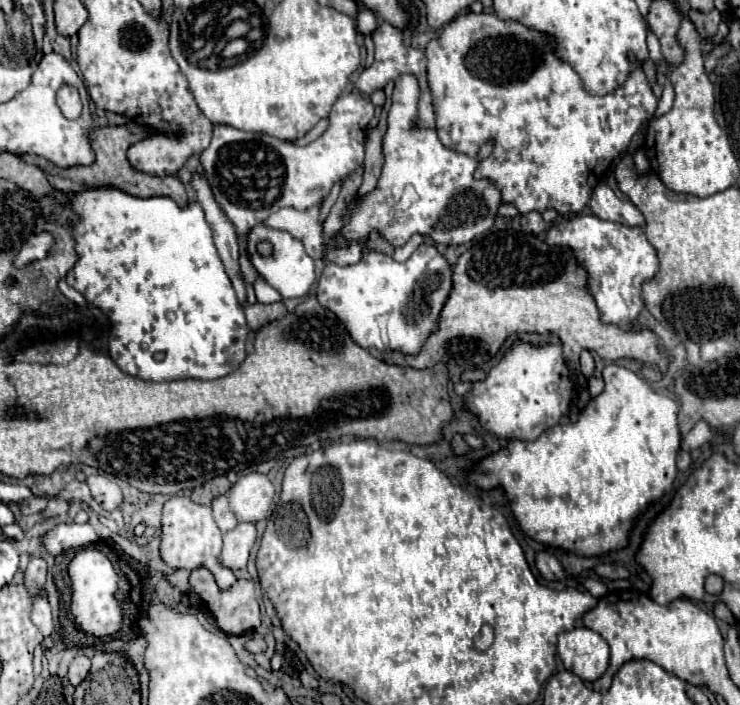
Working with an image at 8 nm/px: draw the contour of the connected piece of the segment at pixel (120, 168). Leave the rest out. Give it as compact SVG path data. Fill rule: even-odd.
M129 121L129 125L121 125L121 127L95 127L89 133L89 141L91 147L95 151L95 161L93 165L73 165L73 167L59 167L43 157L37 155L19 155L19 159L23 159L25 163L37 165L45 177L49 179L53 189L59 191L81 191L87 187L101 187L101 185L113 185L117 189L123 189L125 193L131 193L135 197L155 197L155 195L165 195L165 197L173 197L175 201L179 201L179 205L187 203L187 191L185 185L175 177L175 175L167 175L167 177L153 177L153 175L145 175L135 171L129 161L127 161L127 147L133 145L139 139L145 139L149 135L149 129Z

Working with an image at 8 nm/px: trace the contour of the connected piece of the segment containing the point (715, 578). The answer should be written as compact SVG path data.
M715 574L709 575L705 580L705 590L709 594L717 595L721 593L723 587L724 587L724 581L718 575Z

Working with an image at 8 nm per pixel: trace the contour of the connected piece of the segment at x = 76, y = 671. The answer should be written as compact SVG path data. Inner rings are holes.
M77 655L77 657L73 659L73 663L69 665L69 677L67 677L69 683L71 683L73 687L77 687L77 685L87 677L89 667L91 667L91 659L85 657L85 655Z

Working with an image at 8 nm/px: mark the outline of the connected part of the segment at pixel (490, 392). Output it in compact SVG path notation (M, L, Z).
M515 341L503 359L491 367L485 381L475 381L463 397L465 407L477 415L481 427L501 439L533 441L547 427L555 425L555 417L569 413L571 401L577 397L573 371L569 369L563 347L559 343L531 345Z

